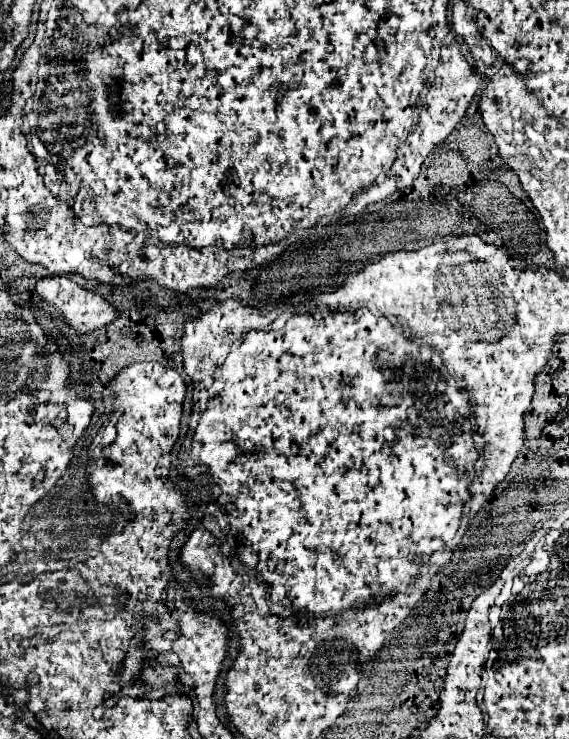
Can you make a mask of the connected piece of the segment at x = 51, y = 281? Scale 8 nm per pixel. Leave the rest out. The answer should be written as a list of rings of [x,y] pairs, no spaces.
[[[45,277],[45,279],[41,279],[37,283],[37,293],[51,309],[57,309],[61,313],[63,321],[73,331],[77,331],[77,335],[85,335],[93,329],[105,327],[107,323],[111,323],[115,319],[115,309],[109,305],[109,301],[105,301],[101,295],[95,295],[89,289],[73,283],[67,277]]]

